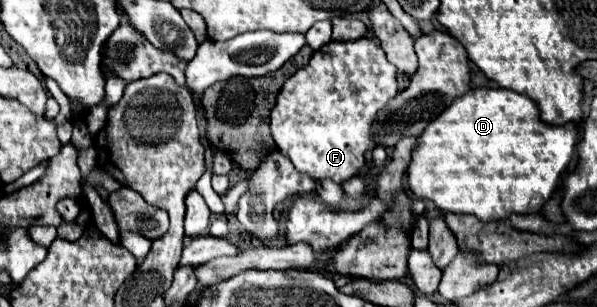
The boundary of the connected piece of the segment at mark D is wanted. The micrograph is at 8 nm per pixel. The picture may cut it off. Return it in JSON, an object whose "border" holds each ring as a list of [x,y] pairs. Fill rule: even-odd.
{"border":[[[474,88],[458,98],[442,116],[438,116],[420,136],[420,144],[412,154],[408,168],[408,186],[418,198],[432,200],[440,210],[454,214],[472,214],[482,222],[510,222],[512,214],[538,214],[554,196],[562,170],[574,156],[580,130],[574,122],[566,126],[546,124],[534,100],[514,90]]]}

